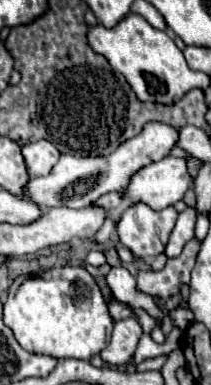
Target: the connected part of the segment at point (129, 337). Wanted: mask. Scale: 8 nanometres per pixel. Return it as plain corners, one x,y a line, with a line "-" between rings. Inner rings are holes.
125,318
115,324
113,336
109,346
101,352
101,358
111,368
127,366
133,358
133,352
137,348
137,342
141,338
143,330
135,318

